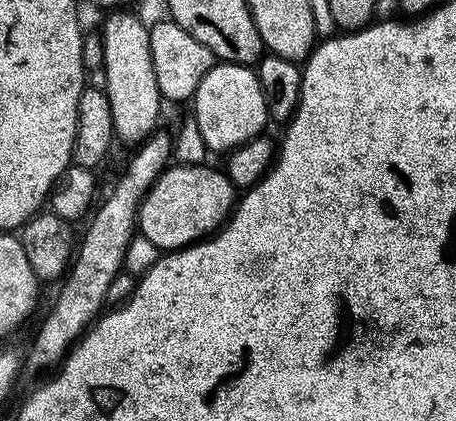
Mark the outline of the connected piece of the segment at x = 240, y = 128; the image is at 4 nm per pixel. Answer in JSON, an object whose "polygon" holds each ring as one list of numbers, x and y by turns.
{"polygon":[[218,62,200,82,192,101,192,119,196,126,200,126,200,135,203,136,207,149,211,153,222,152,229,153,242,144,247,144,254,137,263,135,265,124,268,124,266,115,266,103,264,102,264,90,258,81,258,73,253,67,244,64,231,64,229,62]]}

